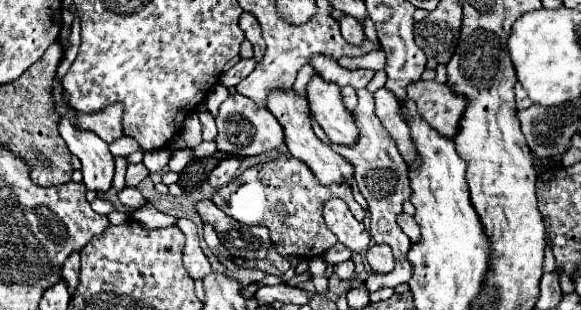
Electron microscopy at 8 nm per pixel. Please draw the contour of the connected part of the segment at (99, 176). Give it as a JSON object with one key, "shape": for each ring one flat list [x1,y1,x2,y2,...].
{"shape":[[54,81,54,103,56,111,60,113,60,135,66,141,72,155,76,155,82,161,82,175,84,185,88,191,106,193,112,187,114,177,114,157,108,151,108,145,100,141,94,133,78,131,72,125,72,117,76,115,74,109,70,109,62,101,62,85]]}

